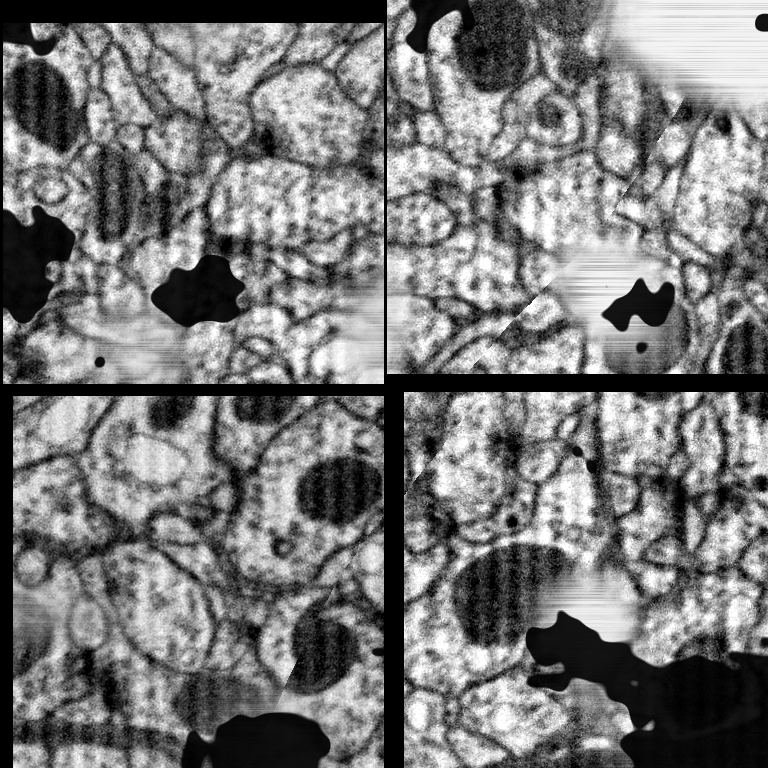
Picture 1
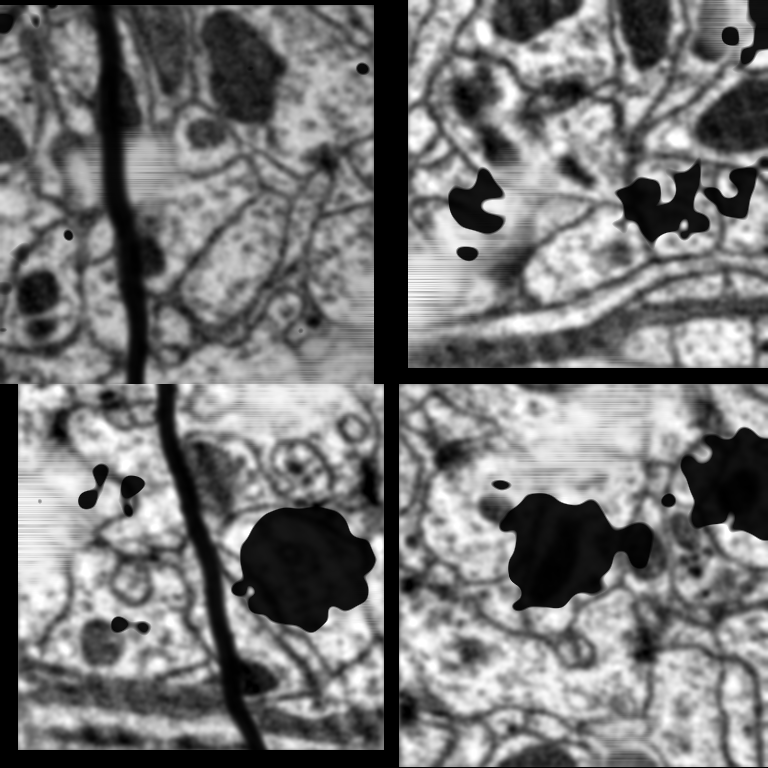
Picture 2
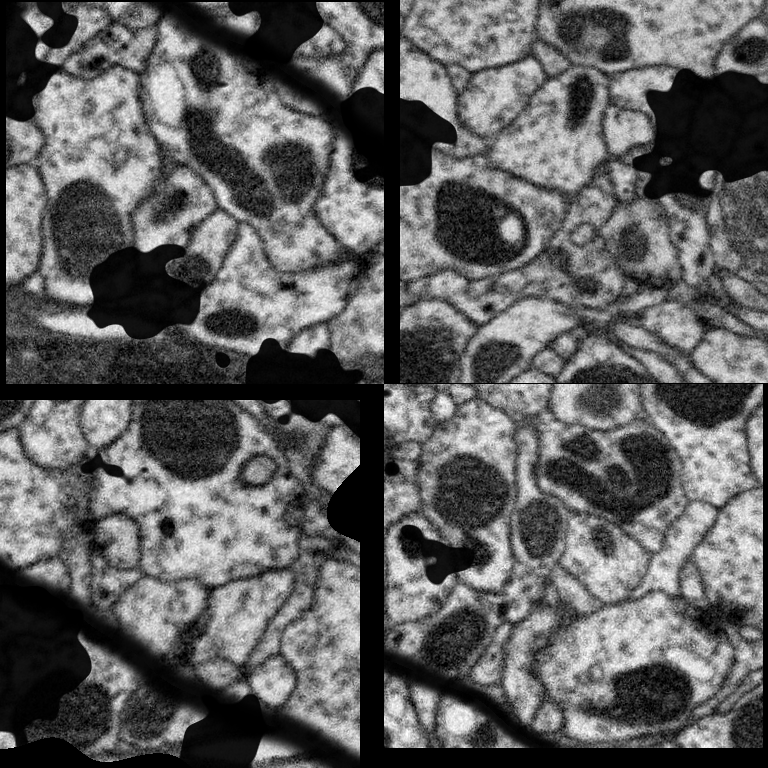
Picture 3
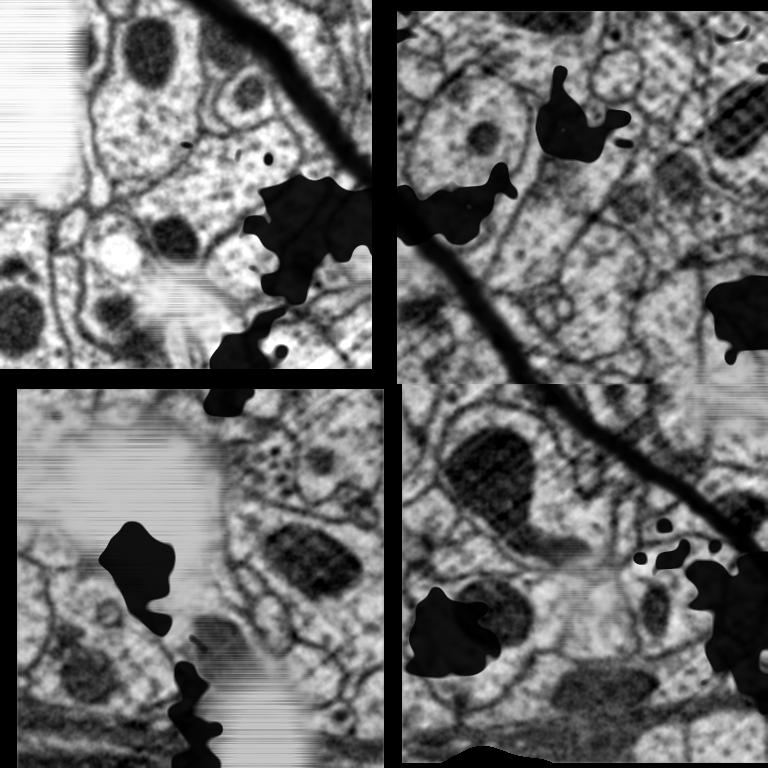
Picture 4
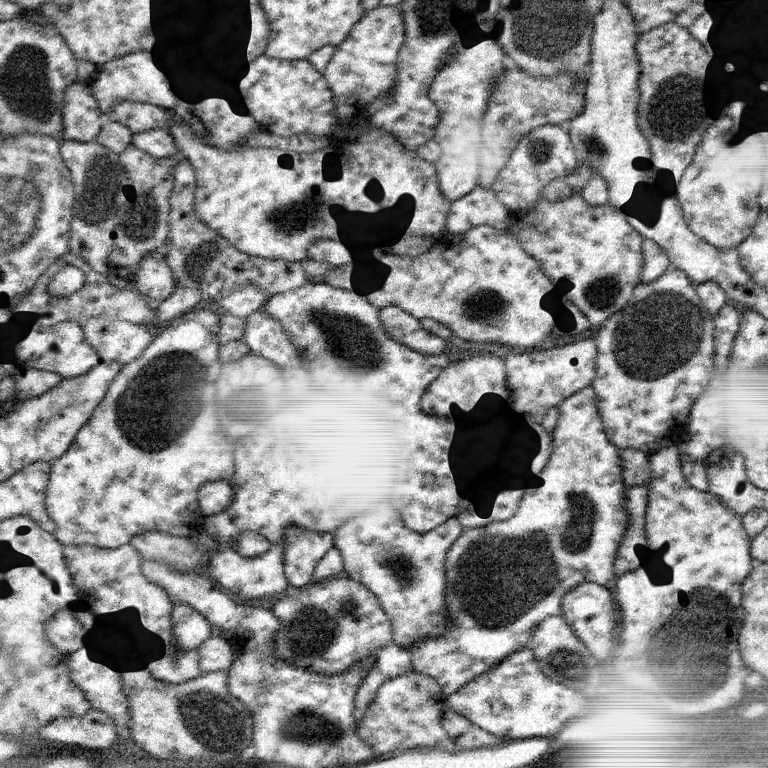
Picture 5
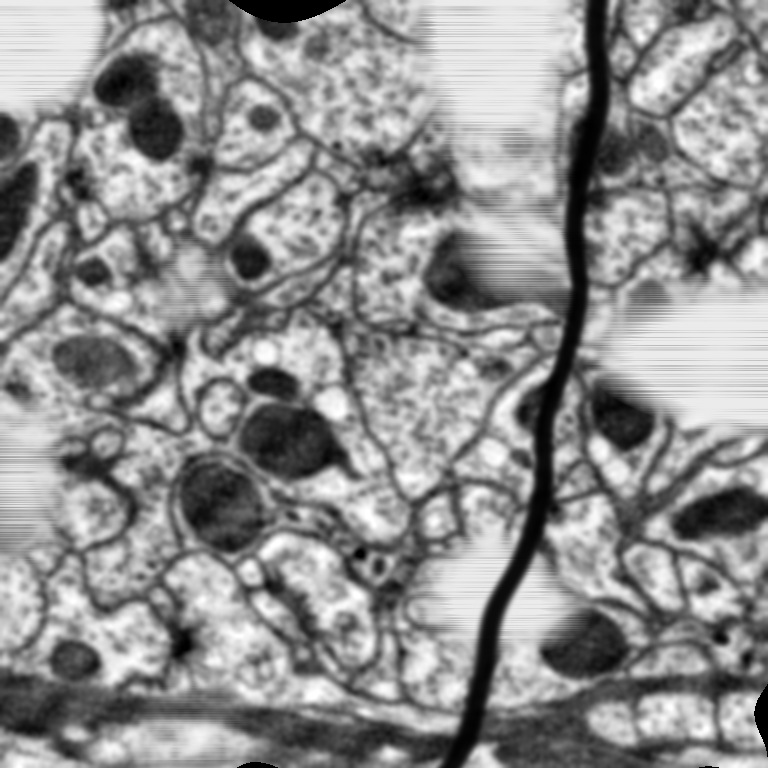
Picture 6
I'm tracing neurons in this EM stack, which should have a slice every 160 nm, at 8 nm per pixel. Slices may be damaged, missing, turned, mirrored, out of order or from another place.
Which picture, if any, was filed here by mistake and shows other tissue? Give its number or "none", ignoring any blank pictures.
none

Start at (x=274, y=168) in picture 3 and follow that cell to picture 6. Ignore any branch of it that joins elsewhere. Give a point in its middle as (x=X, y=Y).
(x=314, y=580)

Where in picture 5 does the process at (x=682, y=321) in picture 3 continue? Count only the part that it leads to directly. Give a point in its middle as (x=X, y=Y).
(x=120, y=342)

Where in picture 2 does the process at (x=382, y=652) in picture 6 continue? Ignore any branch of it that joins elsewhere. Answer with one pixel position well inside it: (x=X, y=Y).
(x=379, y=682)

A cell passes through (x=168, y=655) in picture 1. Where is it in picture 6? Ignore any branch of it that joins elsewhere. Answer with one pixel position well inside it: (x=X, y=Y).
(x=651, y=567)

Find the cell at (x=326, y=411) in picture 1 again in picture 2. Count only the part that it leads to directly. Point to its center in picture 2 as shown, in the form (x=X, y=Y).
(x=576, y=151)

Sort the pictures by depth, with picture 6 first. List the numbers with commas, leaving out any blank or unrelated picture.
6, 2, 4, 1, 5, 3

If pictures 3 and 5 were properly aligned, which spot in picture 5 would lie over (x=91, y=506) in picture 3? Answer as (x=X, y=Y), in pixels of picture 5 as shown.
(x=254, y=467)

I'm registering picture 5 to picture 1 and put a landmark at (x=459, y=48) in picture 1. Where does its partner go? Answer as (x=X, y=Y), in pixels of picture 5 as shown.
(x=447, y=72)

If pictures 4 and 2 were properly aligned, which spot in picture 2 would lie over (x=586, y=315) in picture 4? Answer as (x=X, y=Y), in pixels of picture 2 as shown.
(x=598, y=673)

